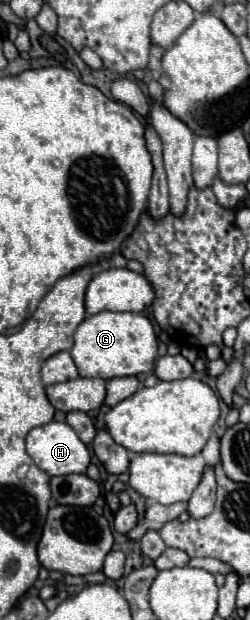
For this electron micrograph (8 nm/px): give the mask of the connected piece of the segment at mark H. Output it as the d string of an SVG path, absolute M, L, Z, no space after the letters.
M50 421L34 427L26 437L26 451L48 475L86 473L90 451L68 423Z

